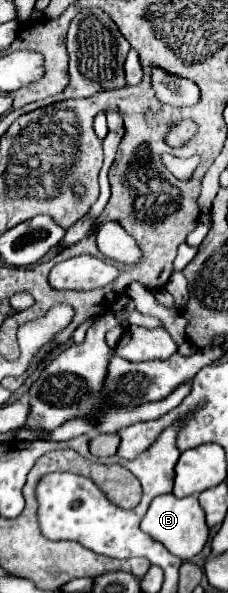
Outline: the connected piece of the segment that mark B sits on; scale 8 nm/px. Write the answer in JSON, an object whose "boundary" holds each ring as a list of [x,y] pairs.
{"boundary":[[[172,492],[170,494],[162,494],[156,496],[140,524],[140,528],[150,534],[154,540],[162,542],[174,556],[188,560],[192,556],[196,556],[206,540],[208,540],[208,526],[206,526],[206,518],[204,518],[204,510],[198,504],[198,500],[194,496],[188,498],[176,498]]]}

